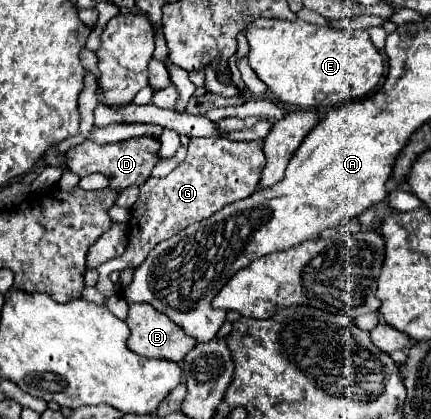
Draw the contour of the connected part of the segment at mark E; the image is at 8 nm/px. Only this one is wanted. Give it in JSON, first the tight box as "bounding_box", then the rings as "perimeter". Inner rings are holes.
{"bounding_box":[246,18,384,108],"perimeter":[[[258,18],[246,28],[250,52],[248,62],[258,78],[276,94],[280,102],[302,106],[302,108],[334,108],[354,98],[368,96],[380,82],[384,72],[384,58],[374,48],[366,30],[336,30],[304,20],[276,20],[276,18]]]}

